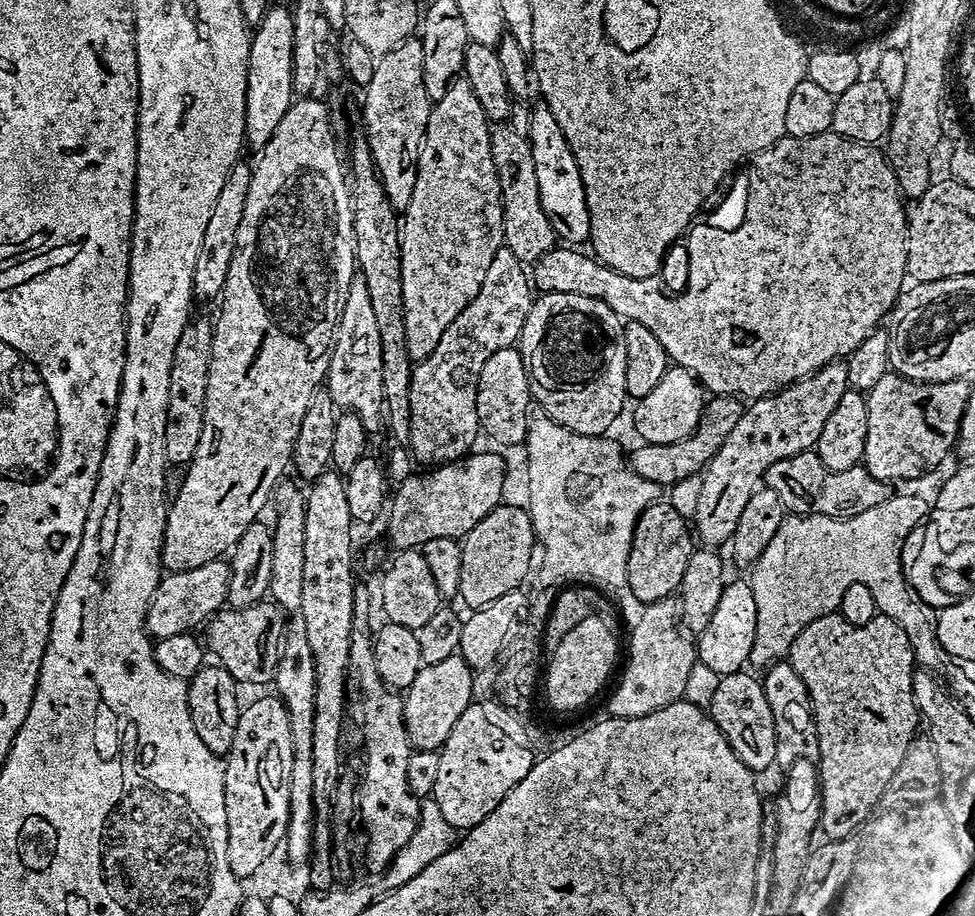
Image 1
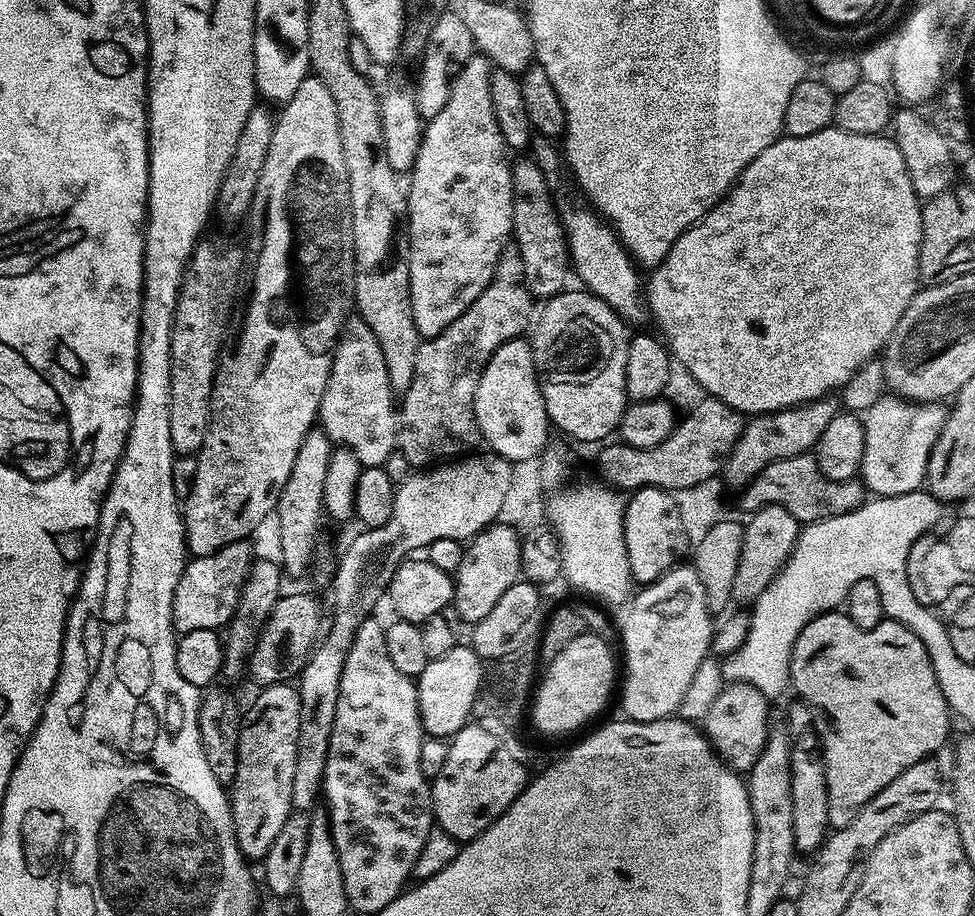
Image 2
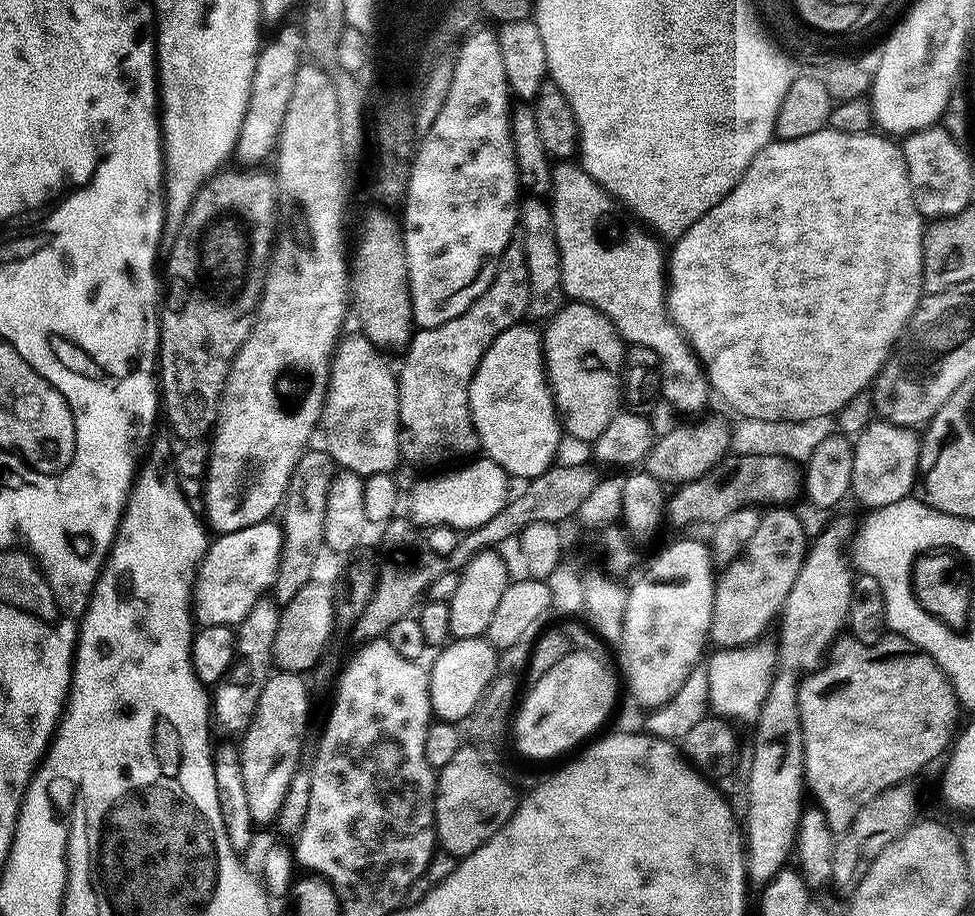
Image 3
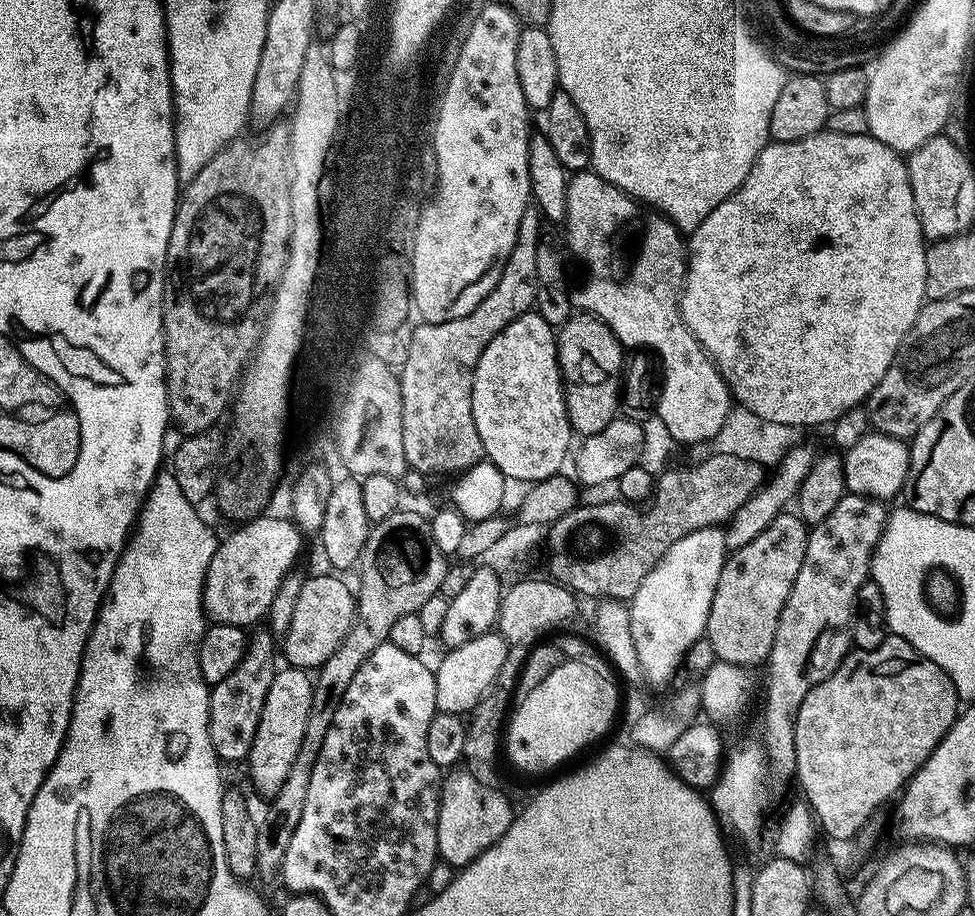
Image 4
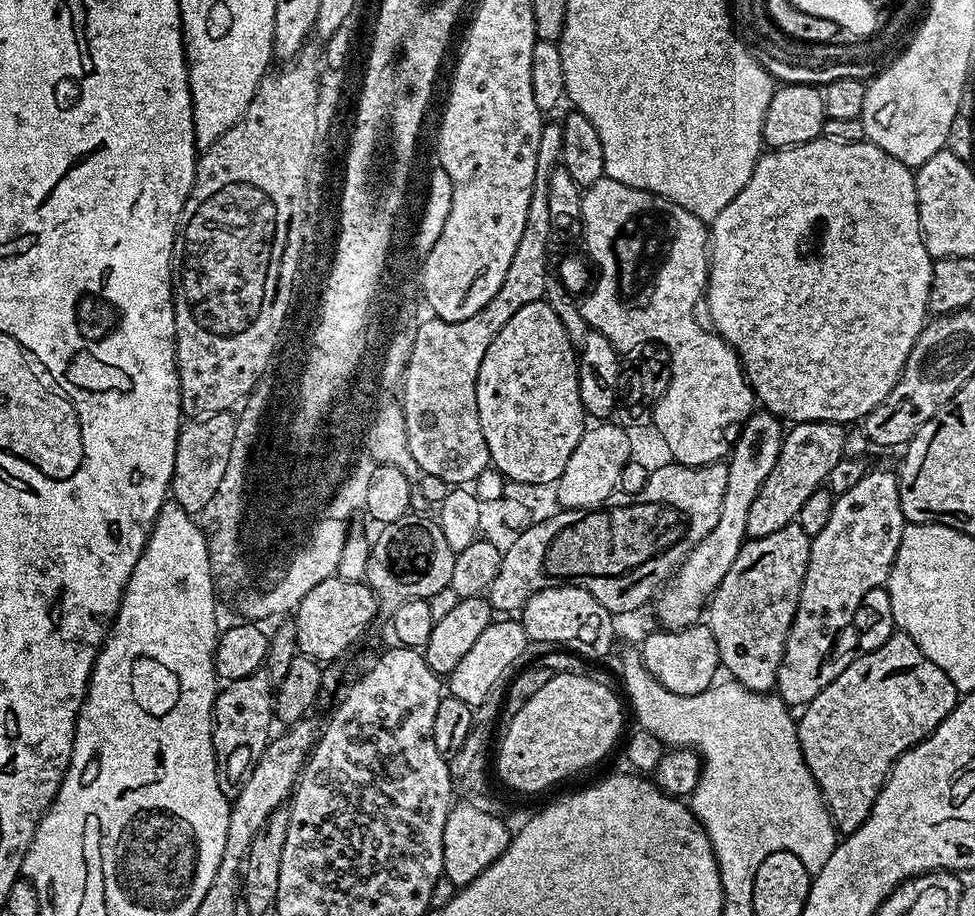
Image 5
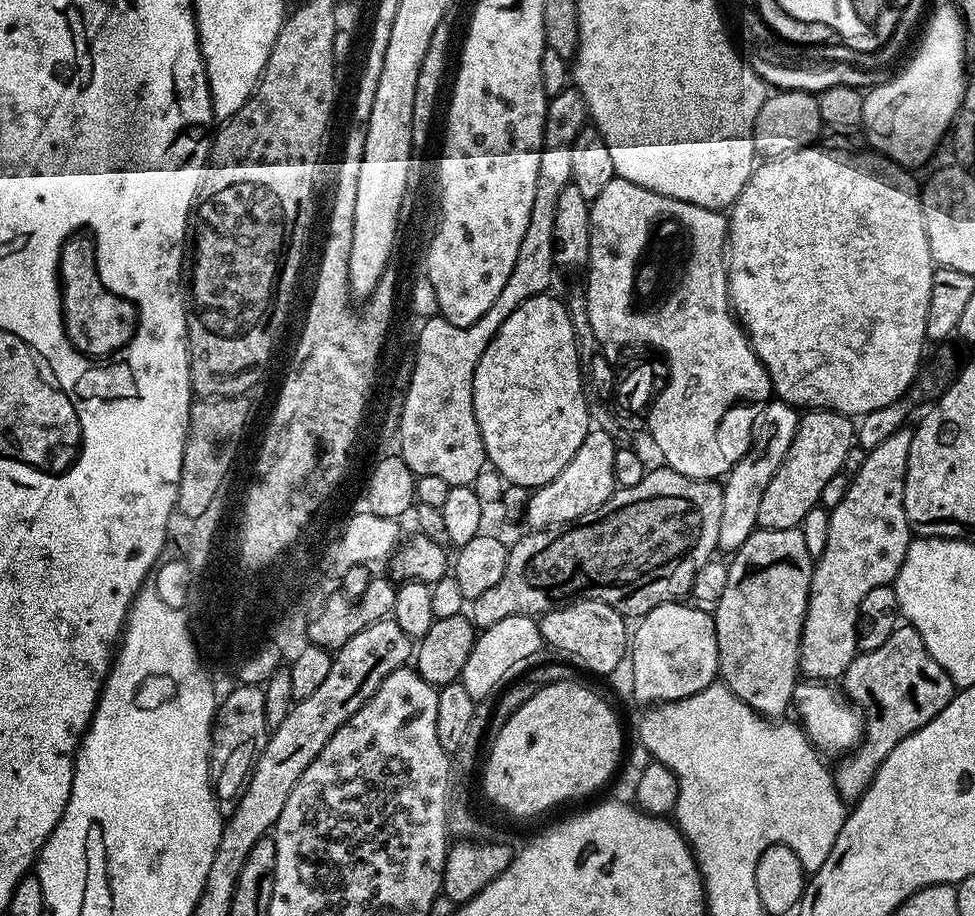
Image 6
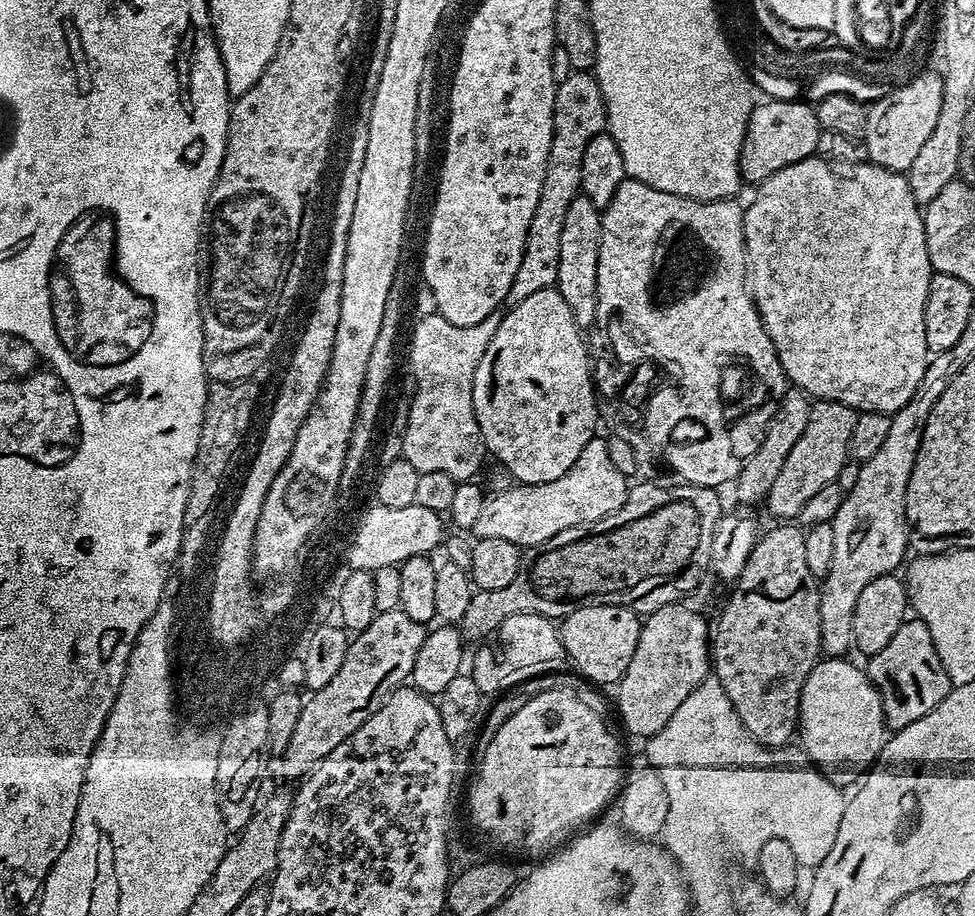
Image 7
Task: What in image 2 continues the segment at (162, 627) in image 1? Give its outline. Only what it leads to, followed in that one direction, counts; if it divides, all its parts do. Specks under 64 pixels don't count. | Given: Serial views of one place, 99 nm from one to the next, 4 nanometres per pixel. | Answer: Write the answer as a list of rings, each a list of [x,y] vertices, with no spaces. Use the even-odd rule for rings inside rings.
[[[239,540],[214,554],[189,559],[178,582],[178,590],[174,590],[172,625],[176,627],[177,633],[211,628],[220,630],[232,621],[240,601],[240,592],[248,581],[248,573],[252,571],[254,563],[250,545],[248,540]]]

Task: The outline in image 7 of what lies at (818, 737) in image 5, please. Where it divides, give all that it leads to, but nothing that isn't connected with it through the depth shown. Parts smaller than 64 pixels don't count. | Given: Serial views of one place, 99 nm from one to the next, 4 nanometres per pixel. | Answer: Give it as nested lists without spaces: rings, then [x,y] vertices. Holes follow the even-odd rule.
[[[919,618],[905,619],[894,638],[878,654],[867,657],[866,671],[884,700],[884,722],[892,730],[910,726],[910,722],[918,722],[918,718],[930,714],[954,687],[942,666],[942,658],[938,658],[938,650],[934,650],[930,630]]]

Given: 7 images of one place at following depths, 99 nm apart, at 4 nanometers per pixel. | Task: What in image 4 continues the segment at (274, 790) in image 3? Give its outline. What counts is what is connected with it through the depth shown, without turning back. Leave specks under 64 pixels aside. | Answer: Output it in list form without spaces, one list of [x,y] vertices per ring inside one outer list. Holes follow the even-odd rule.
[[[291,666],[281,667],[276,673],[274,682],[270,682],[270,694],[266,694],[266,706],[262,706],[258,734],[255,735],[254,746],[247,759],[247,763],[252,764],[252,780],[258,787],[275,790],[286,778],[286,774],[294,762],[294,754],[298,754],[298,746],[302,746],[302,734],[306,730],[306,717],[310,715],[313,683],[313,677],[305,669]]]

